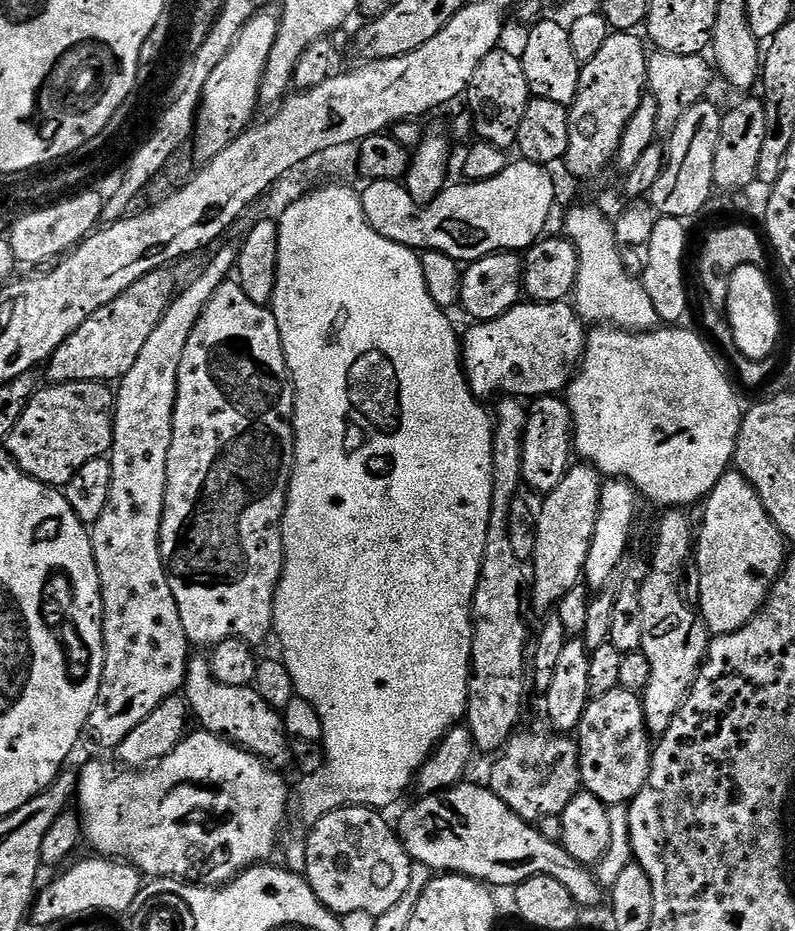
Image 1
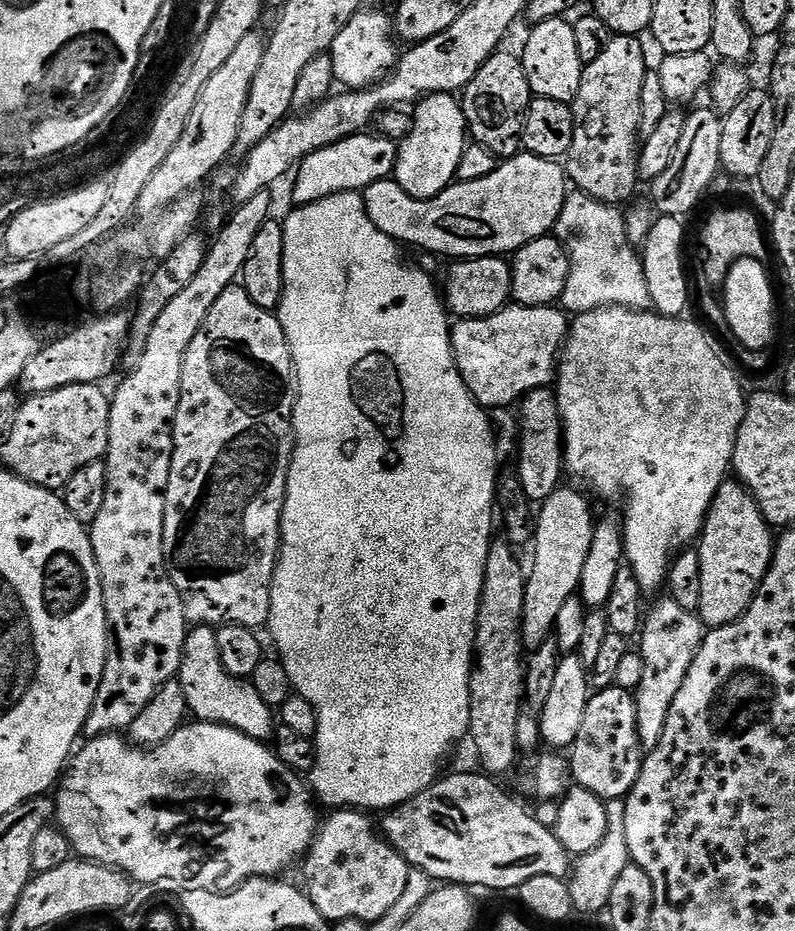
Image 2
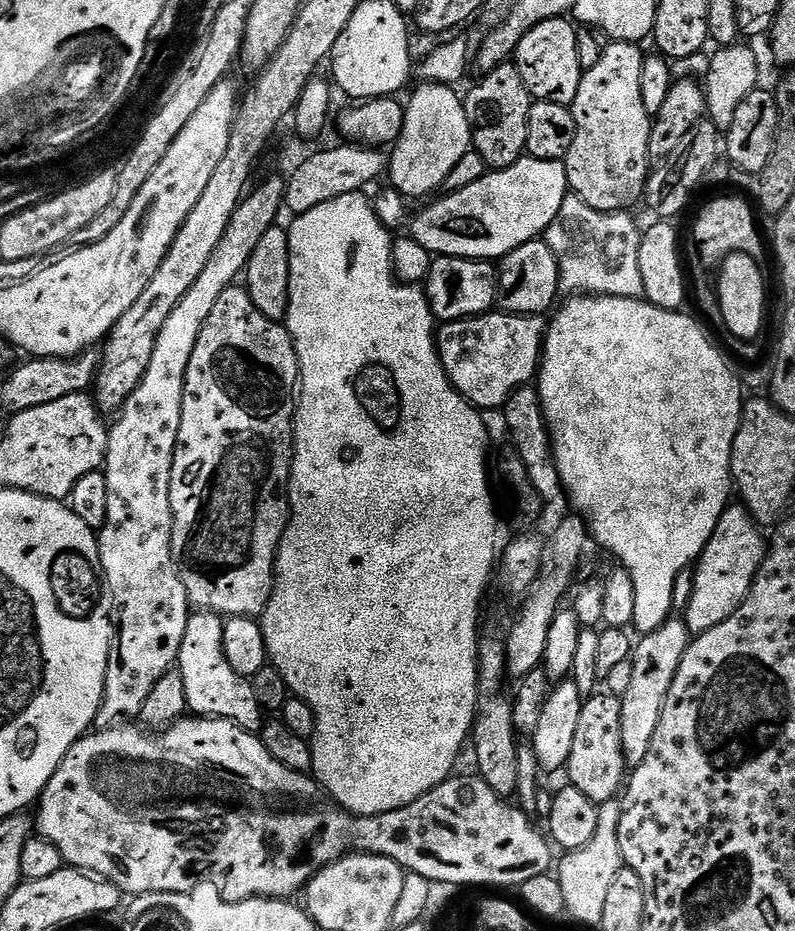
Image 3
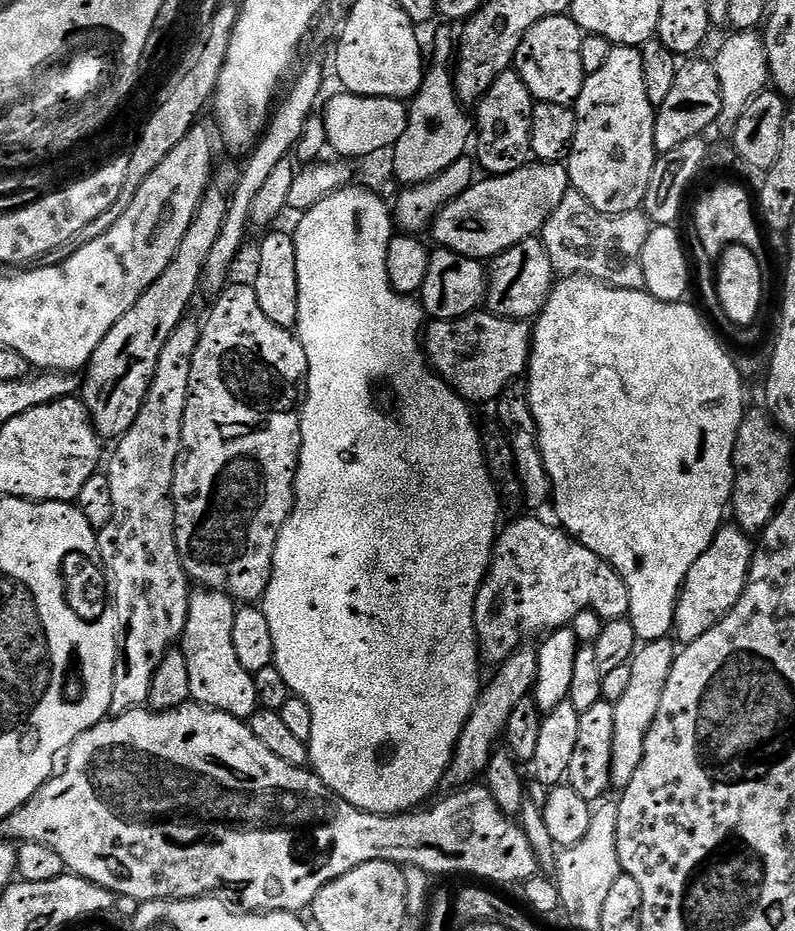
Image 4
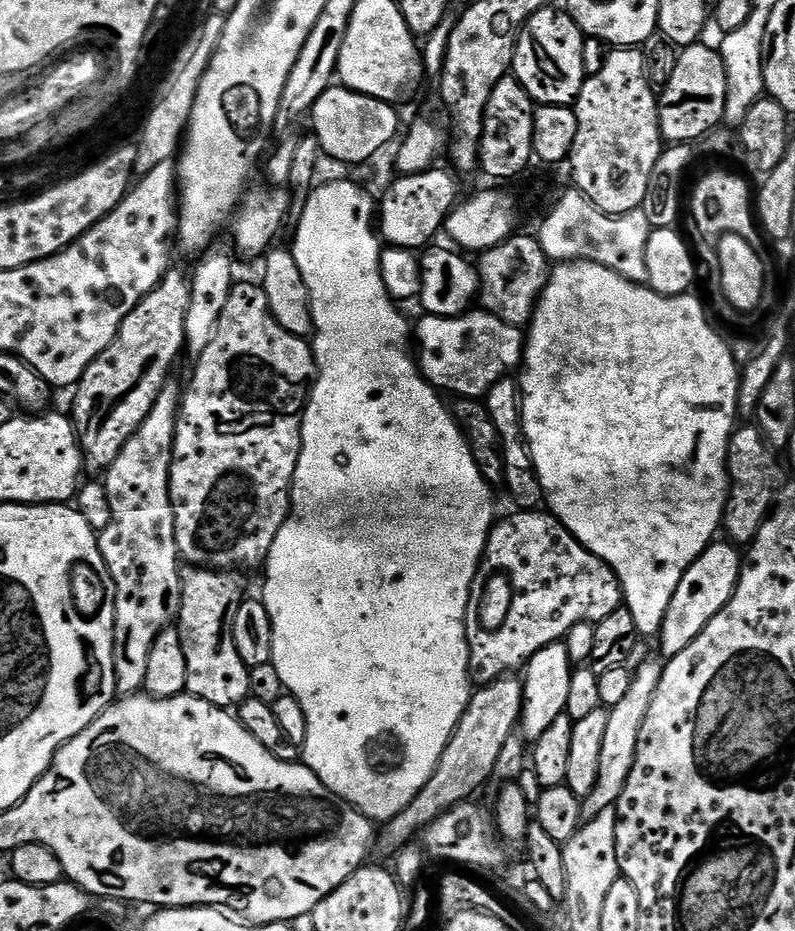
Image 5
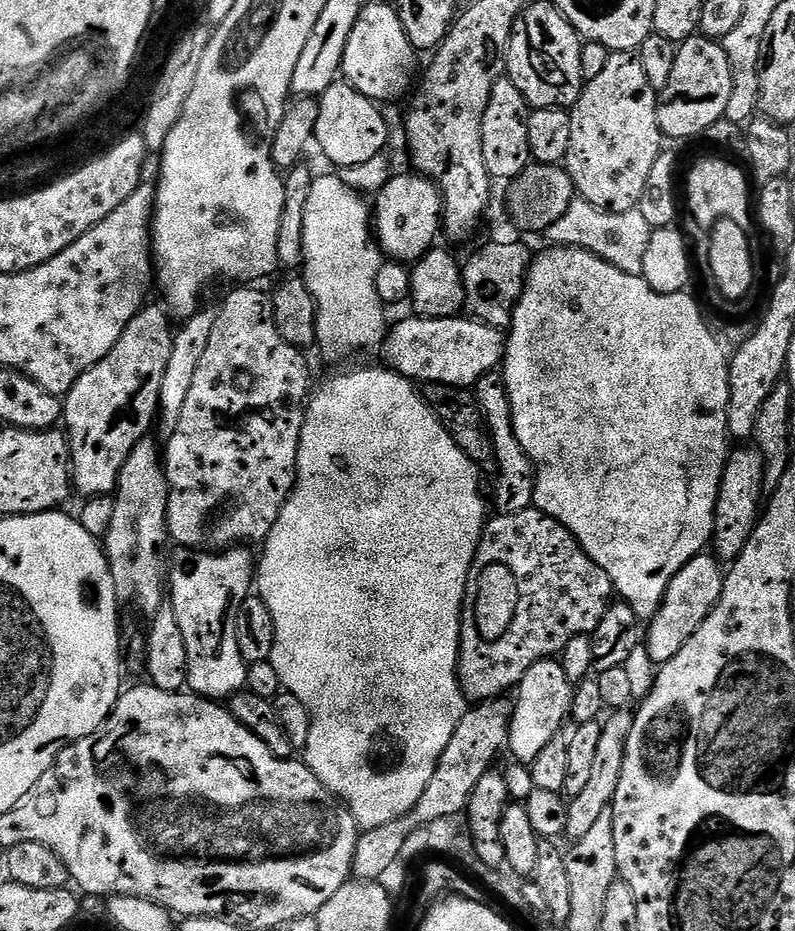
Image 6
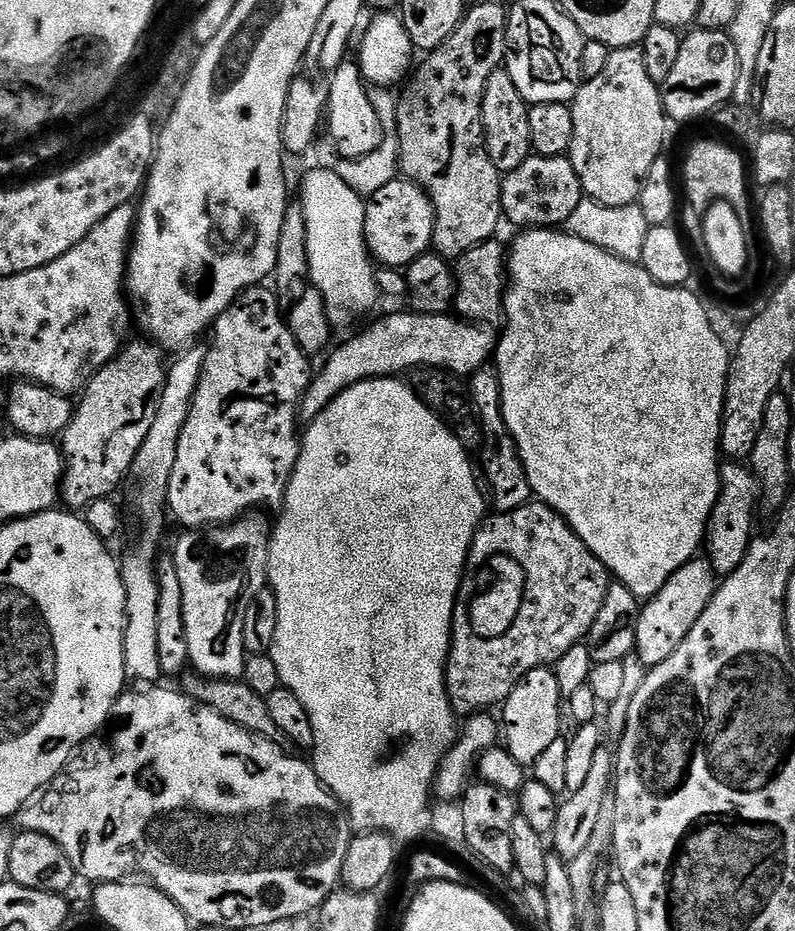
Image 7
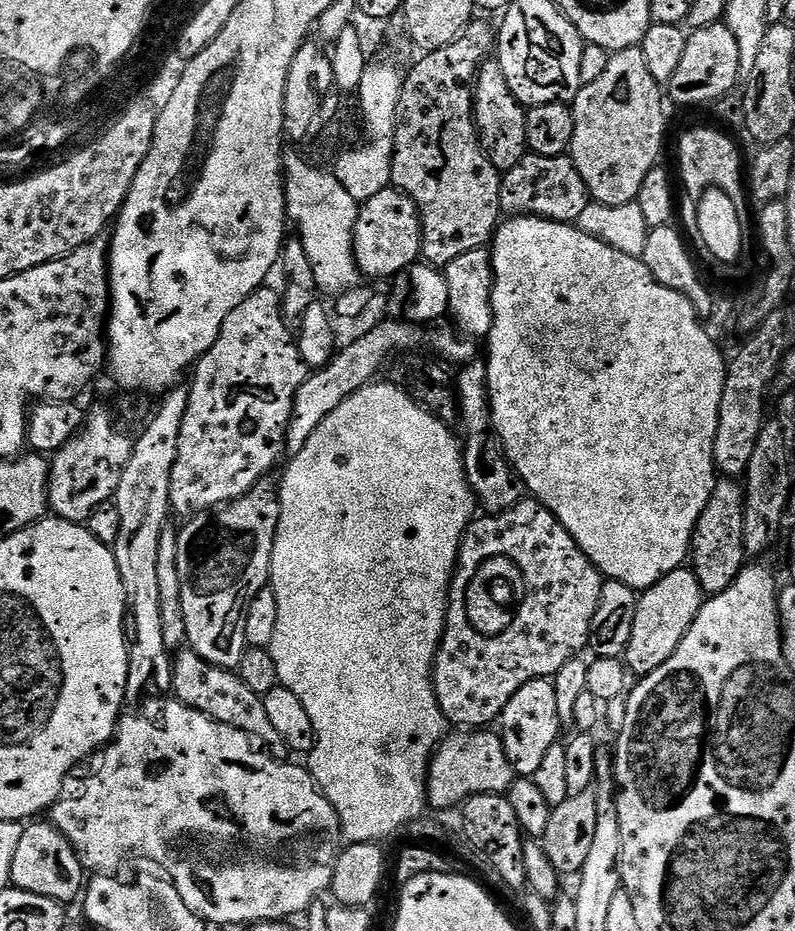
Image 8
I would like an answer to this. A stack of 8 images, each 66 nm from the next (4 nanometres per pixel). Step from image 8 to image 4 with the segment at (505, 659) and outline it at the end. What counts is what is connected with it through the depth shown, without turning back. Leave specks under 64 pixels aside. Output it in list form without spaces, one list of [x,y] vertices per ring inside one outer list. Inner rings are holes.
[[[516,520],[508,529],[501,531],[496,537],[496,546],[492,550],[492,564],[488,568],[488,572],[484,575],[482,586],[476,595],[476,639],[478,641],[478,652],[485,661],[488,660],[492,666],[503,664],[507,656],[513,656],[516,649],[521,647],[523,636],[536,636],[547,634],[556,631],[557,628],[562,628],[571,625],[572,620],[580,612],[596,612],[600,615],[600,619],[607,622],[610,620],[619,620],[627,617],[628,607],[630,606],[630,594],[626,582],[622,582],[622,578],[618,575],[610,565],[602,558],[598,558],[598,554],[594,554],[586,546],[582,546],[578,541],[573,540],[563,528],[548,524],[543,524],[540,520]]]

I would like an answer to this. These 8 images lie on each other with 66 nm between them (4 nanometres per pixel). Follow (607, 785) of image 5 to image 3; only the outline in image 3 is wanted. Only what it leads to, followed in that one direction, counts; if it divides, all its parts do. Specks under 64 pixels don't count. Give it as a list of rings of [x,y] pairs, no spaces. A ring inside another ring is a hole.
[[[669,618],[658,630],[641,635],[635,641],[630,657],[632,662],[630,686],[622,697],[622,750],[629,769],[637,768],[650,750],[650,738],[658,727],[658,718],[666,702],[666,694],[674,682],[674,674],[690,643],[687,624],[680,618]]]

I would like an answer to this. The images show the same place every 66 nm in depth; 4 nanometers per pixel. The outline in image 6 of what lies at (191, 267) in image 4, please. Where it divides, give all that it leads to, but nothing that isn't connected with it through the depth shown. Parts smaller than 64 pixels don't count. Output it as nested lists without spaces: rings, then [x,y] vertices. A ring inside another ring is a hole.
[[[149,306],[141,307],[140,311],[137,312],[136,316],[133,320],[126,326],[126,330],[122,334],[122,338],[118,338],[118,342],[114,346],[114,350],[110,350],[110,354],[106,354],[106,358],[102,358],[102,362],[98,362],[94,365],[90,370],[86,370],[82,374],[82,378],[78,378],[78,382],[74,382],[74,386],[71,390],[67,392],[67,394],[63,397],[64,401],[64,414],[62,417],[63,423],[66,425],[68,423],[68,428],[66,427],[66,435],[68,437],[68,447],[70,449],[70,479],[72,482],[72,486],[75,492],[75,495],[80,495],[80,498],[91,498],[93,496],[107,496],[109,494],[115,493],[116,491],[116,483],[118,482],[118,474],[122,472],[122,466],[126,466],[126,458],[130,458],[130,450],[134,450],[134,446],[138,446],[138,442],[142,439],[145,439],[149,435],[148,432],[151,428],[154,428],[154,421],[158,416],[158,409],[160,406],[160,391],[162,390],[162,378],[166,378],[166,362],[170,362],[170,350],[172,349],[172,338],[174,335],[174,327],[172,328],[173,321],[170,319],[169,313],[165,311],[163,307],[160,308],[148,308]]]

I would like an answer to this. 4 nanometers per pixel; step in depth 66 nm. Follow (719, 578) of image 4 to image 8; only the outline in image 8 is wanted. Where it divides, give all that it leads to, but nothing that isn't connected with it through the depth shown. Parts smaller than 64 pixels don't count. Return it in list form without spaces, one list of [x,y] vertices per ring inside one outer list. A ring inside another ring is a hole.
[[[681,566],[666,574],[654,586],[639,593],[634,614],[634,634],[630,634],[630,646],[624,651],[623,659],[629,673],[643,678],[649,676],[662,662],[666,662],[678,650],[686,630],[700,613],[706,594],[691,567]]]

